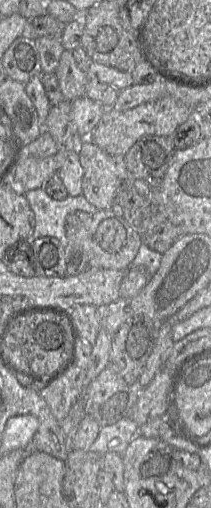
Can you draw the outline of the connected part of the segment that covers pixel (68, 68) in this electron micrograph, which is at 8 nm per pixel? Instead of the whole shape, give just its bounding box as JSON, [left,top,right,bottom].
[55,50,88,101]

